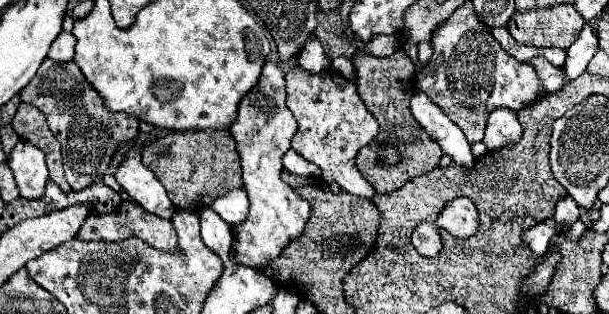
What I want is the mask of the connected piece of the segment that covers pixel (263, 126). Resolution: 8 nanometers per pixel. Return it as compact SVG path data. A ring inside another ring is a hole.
M266 60L258 84L242 98L238 106L238 118L230 126L230 134L238 146L242 180L250 198L246 222L232 226L234 234L238 236L234 246L236 260L254 270L262 270L262 274L270 278L272 272L266 270L270 258L276 258L290 240L302 234L310 214L310 204L280 180L280 172L284 170L282 156L290 148L290 140L296 134L296 120L286 106L284 70L278 64Z

